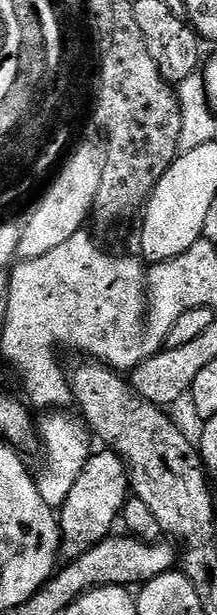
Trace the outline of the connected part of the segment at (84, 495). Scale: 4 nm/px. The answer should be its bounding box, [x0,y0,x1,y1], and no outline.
[58,450,131,562]

